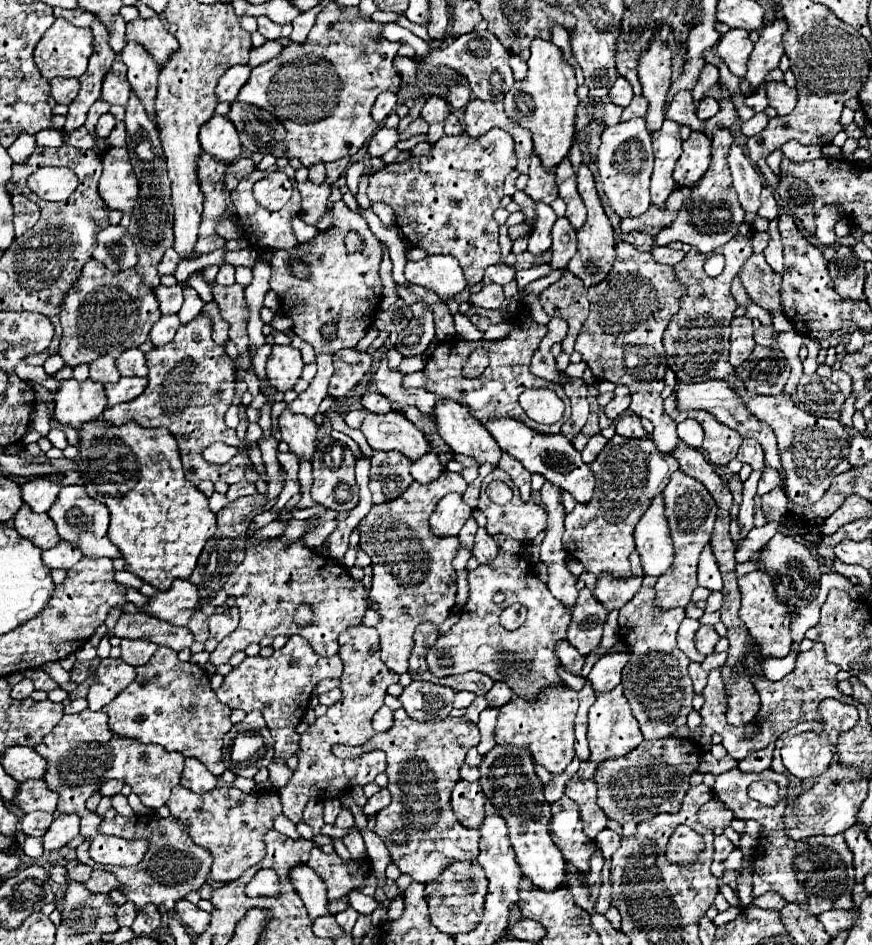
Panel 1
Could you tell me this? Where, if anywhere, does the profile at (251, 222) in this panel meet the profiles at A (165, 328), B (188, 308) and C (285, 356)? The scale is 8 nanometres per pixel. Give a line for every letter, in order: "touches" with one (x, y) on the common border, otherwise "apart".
A: apart
B: apart
C: apart

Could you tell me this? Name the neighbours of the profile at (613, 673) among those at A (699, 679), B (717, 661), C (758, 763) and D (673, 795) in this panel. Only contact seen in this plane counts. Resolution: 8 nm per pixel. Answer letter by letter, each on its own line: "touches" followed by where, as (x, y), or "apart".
A: apart
B: apart
C: apart
D: apart

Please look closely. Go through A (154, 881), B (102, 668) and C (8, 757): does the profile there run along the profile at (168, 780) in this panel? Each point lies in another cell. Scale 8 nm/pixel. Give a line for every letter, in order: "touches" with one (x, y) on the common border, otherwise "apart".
A: touches (98, 826)
B: touches (93, 710)
C: touches (43, 758)

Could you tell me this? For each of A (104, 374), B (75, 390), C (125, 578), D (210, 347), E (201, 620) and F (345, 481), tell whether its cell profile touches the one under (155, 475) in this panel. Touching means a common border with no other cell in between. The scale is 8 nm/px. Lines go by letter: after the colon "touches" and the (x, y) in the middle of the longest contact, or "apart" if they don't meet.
A: apart
B: touches (89, 421)
C: touches (135, 575)
D: touches (156, 427)
E: apart
F: apart

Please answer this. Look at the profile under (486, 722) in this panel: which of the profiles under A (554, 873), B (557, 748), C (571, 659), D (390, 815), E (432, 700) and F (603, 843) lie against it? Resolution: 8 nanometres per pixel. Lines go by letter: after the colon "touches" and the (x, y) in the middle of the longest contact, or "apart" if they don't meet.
A: touches (490, 750)
B: touches (495, 727)
C: apart
D: touches (479, 735)
E: apart
F: apart

